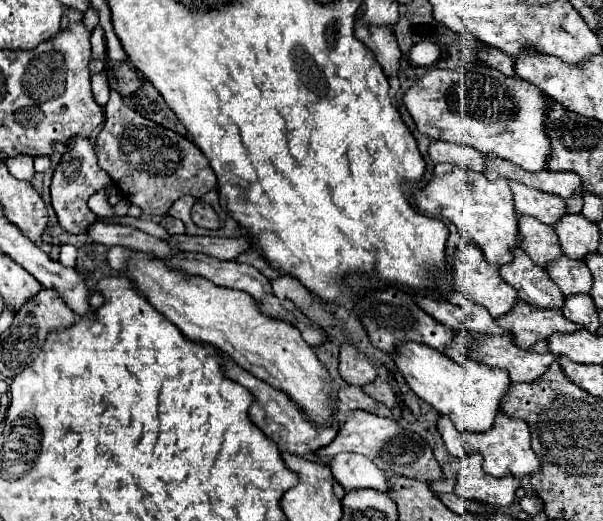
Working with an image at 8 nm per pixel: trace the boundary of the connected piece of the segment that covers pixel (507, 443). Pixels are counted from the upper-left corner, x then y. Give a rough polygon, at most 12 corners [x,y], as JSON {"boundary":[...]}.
{"boundary":[[500,413],[484,435],[456,431],[446,415],[438,431],[450,455],[480,453],[492,477],[542,469],[522,419]]}

